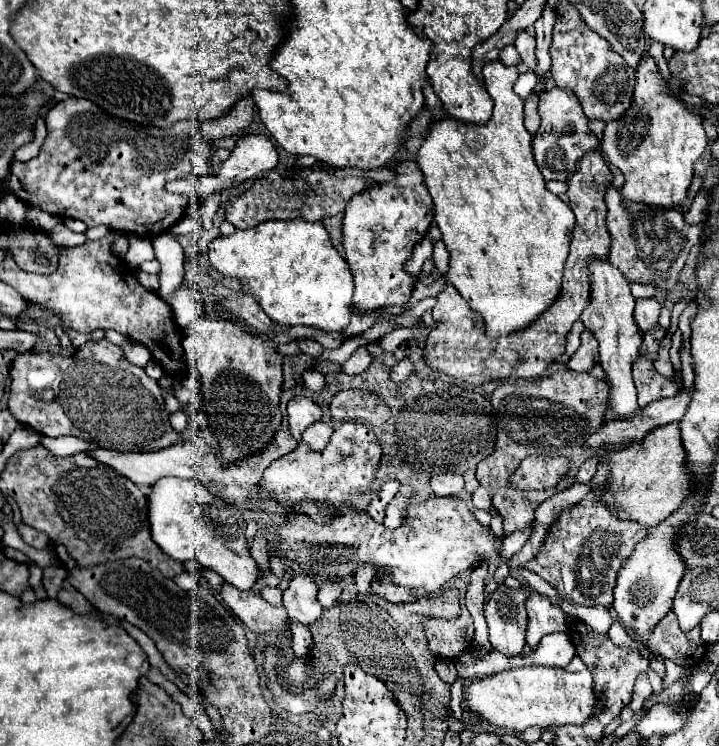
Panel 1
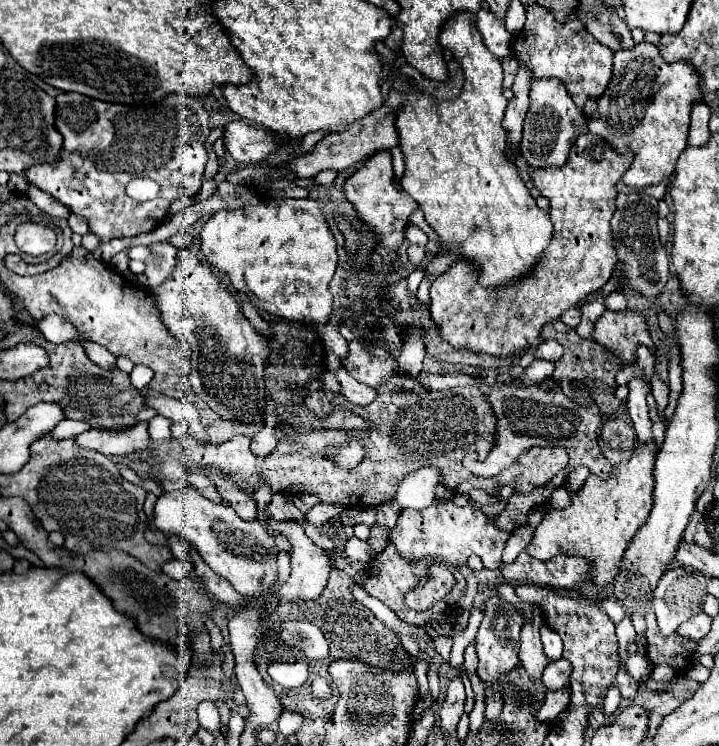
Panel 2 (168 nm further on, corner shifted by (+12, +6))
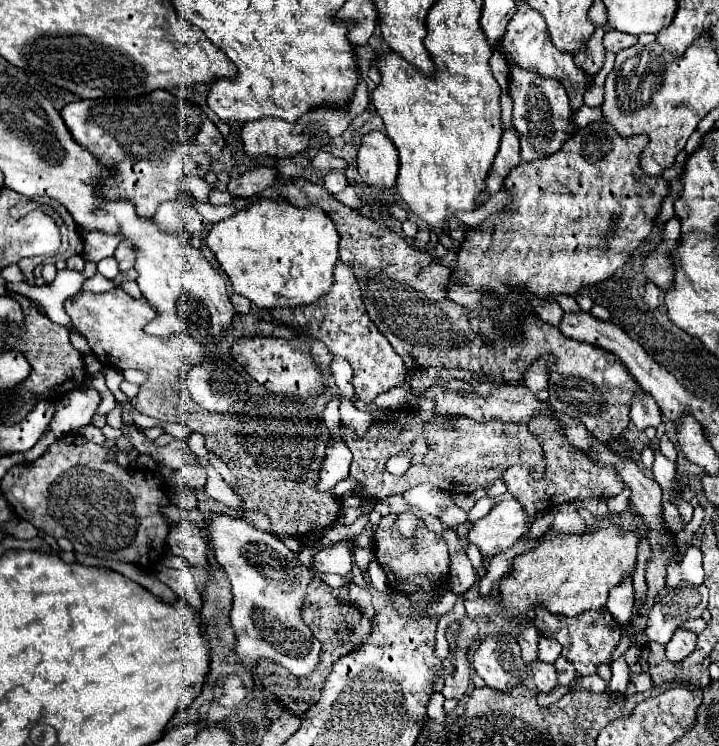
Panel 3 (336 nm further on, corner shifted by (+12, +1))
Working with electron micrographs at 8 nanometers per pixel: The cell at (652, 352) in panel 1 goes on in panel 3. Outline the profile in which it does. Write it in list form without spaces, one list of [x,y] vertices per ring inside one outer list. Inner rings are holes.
[[[652,396],[646,398],[636,398],[632,402],[630,408],[630,420],[638,430],[646,430],[648,426],[660,426],[662,416],[660,416],[660,408],[656,408],[656,402],[652,400]]]

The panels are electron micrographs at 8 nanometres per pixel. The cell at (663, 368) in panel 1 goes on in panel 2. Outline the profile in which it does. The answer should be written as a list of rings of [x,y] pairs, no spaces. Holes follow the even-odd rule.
[[[654,375],[652,377],[652,395],[658,401],[658,413],[666,409],[666,405],[668,405],[668,393],[670,393],[668,385],[658,375]]]

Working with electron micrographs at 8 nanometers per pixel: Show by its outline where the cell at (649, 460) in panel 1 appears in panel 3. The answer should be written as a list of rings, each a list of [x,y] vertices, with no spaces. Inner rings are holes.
[[[612,514],[602,520],[602,526],[588,530],[582,536],[554,536],[546,534],[542,544],[536,550],[530,550],[518,558],[514,558],[512,572],[500,580],[498,598],[506,618],[528,618],[528,610],[546,608],[550,614],[560,616],[580,616],[590,608],[604,608],[606,596],[610,588],[618,586],[626,572],[632,572],[636,566],[636,552],[638,552],[638,536],[634,532],[624,532],[610,524]]]

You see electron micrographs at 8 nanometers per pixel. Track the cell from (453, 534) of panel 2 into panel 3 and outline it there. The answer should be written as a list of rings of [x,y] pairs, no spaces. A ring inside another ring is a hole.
[[[502,500],[492,512],[474,522],[468,532],[468,540],[476,544],[484,558],[492,558],[498,552],[508,550],[524,532],[528,532],[532,522],[524,506],[518,500]]]

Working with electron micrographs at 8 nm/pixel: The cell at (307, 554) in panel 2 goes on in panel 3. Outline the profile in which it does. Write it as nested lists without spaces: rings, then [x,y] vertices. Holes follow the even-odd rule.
[[[366,528],[354,538],[334,542],[334,546],[328,546],[314,556],[314,572],[332,572],[340,576],[348,574],[352,570],[352,552],[356,548],[370,550],[372,540],[374,540],[374,530]]]

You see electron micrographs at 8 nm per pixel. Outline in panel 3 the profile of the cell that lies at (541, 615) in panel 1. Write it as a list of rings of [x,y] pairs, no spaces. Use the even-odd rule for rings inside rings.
[[[536,660],[532,664],[532,676],[538,692],[552,692],[558,686],[558,674],[552,664],[544,664],[542,660]]]

